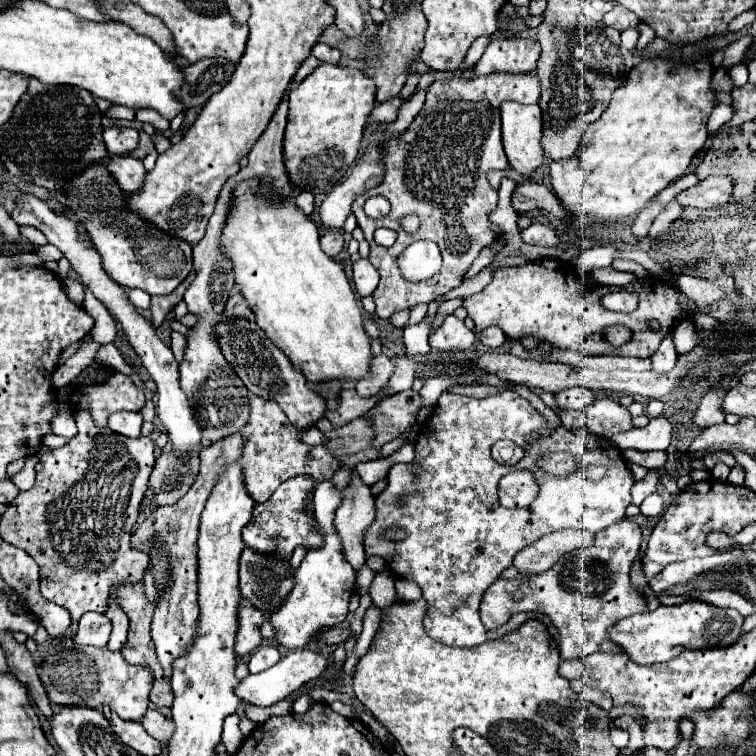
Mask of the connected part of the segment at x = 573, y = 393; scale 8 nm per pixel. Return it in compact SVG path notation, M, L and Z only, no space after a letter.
M568 388L568 390L558 392L556 400L558 400L558 406L564 408L564 410L582 410L582 412L586 412L594 404L596 394L590 388Z

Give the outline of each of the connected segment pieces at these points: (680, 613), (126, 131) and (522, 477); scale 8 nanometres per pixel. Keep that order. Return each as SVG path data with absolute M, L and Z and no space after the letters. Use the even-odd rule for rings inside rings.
M692 600L680 606L660 606L654 612L632 614L630 618L624 618L616 622L612 628L608 628L608 638L614 644L622 646L632 660L642 664L654 664L666 662L684 650L726 648L742 636L742 622L744 618L736 610L716 608L712 604Z
M106 128L104 144L106 144L108 152L130 154L138 144L138 130L134 130L134 128Z
M510 472L498 484L498 502L504 508L526 508L538 494L530 472Z

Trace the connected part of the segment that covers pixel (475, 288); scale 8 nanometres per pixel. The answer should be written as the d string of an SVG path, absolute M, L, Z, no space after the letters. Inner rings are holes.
M486 266L478 276L474 276L471 279L464 279L460 286L452 289L443 295L444 300L450 300L454 298L466 298L473 294L482 291L490 282L492 282L492 276L494 276L496 268L494 266Z

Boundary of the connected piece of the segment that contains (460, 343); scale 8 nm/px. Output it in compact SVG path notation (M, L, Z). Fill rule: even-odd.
M450 314L444 318L442 326L430 334L428 342L434 350L448 354L452 350L470 350L472 344L476 342L476 334L472 330L468 330L462 320L458 320L454 314Z

